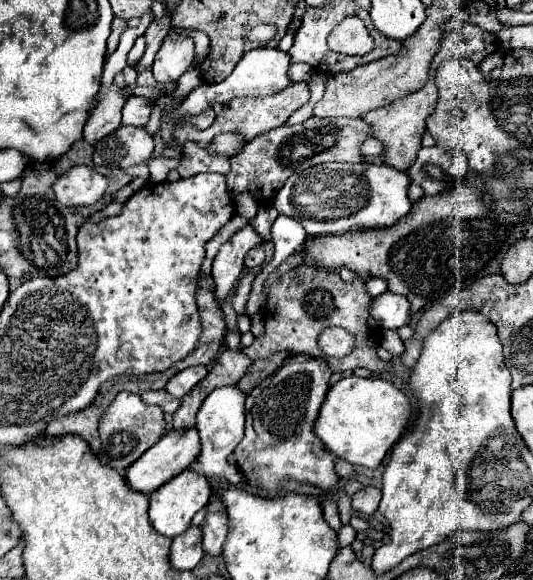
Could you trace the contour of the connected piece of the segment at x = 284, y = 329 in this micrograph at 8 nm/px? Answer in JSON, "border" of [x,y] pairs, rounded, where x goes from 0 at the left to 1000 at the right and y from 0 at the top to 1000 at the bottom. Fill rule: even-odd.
{"border":[[[555,459],[552,466],[529,472],[503,500],[503,521],[499,521],[499,562],[495,576],[477,583],[473,597],[465,597],[458,607],[473,621],[503,617],[507,610],[522,603],[544,603],[555,610],[578,610],[578,614],[600,614],[612,617],[619,634],[627,641],[649,641],[664,634],[690,634],[694,641],[717,641],[728,638],[728,624],[717,624],[705,610],[705,600],[717,583],[717,566],[690,538],[694,507],[683,497],[683,486],[675,479],[660,486],[638,483],[638,472],[630,466],[615,462],[589,462],[589,459]],[[638,562],[664,576],[668,593],[664,603],[645,617],[619,617],[608,614],[597,600],[597,579],[608,566]]]}

